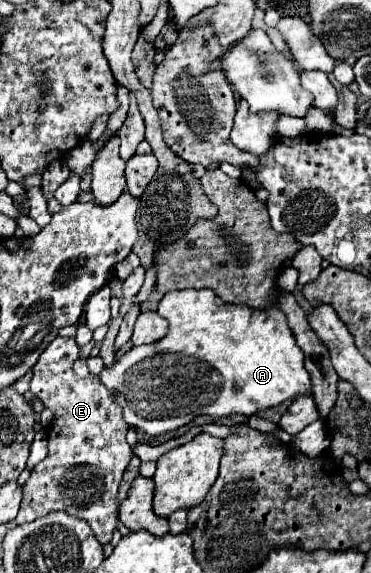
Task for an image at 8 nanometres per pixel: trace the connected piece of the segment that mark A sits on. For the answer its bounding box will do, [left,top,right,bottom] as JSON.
[100,289,310,437]

